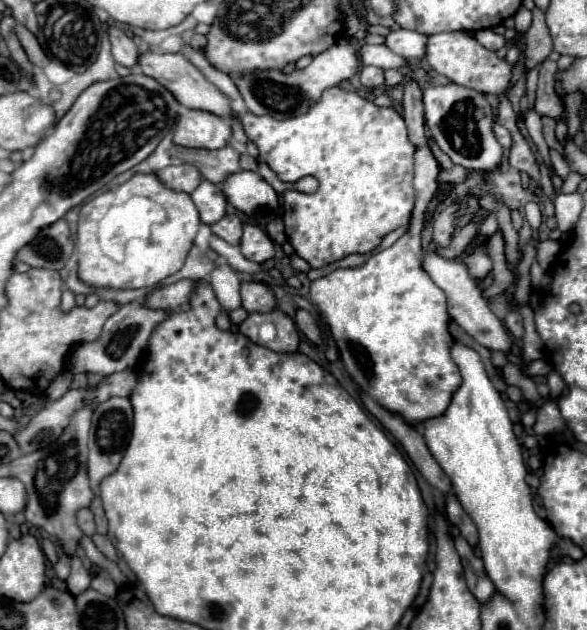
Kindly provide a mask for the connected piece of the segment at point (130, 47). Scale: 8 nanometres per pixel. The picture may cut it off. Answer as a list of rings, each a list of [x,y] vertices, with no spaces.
[[[110,29],[110,43],[112,43],[112,55],[116,59],[116,63],[124,65],[124,67],[134,67],[140,51],[136,47],[136,43],[120,29]]]

